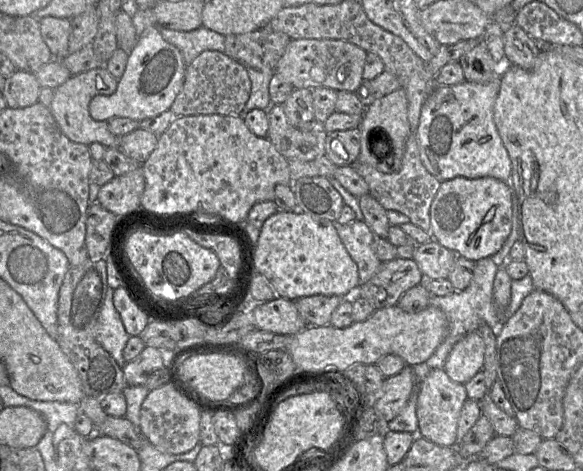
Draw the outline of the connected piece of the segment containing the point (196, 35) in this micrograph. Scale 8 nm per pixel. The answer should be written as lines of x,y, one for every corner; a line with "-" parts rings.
157,27
165,41
175,46
181,52
186,66
203,51
225,51
225,36
199,27
192,31
175,31

